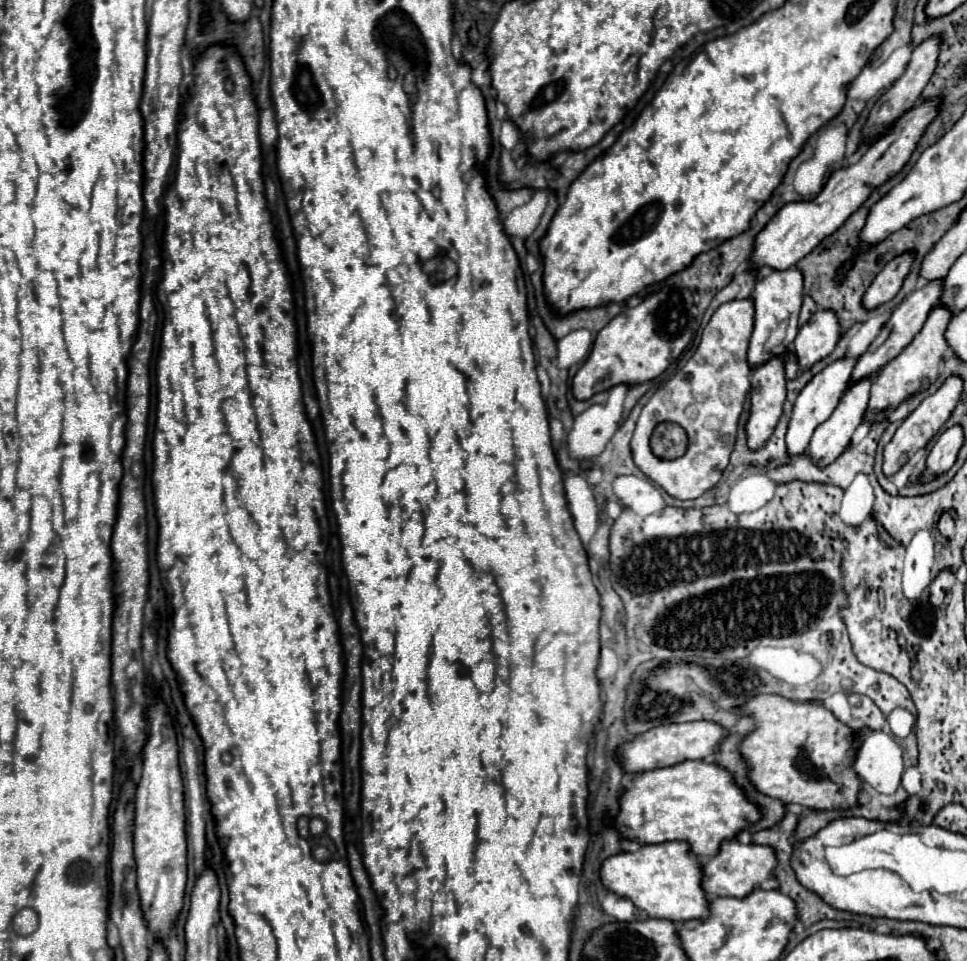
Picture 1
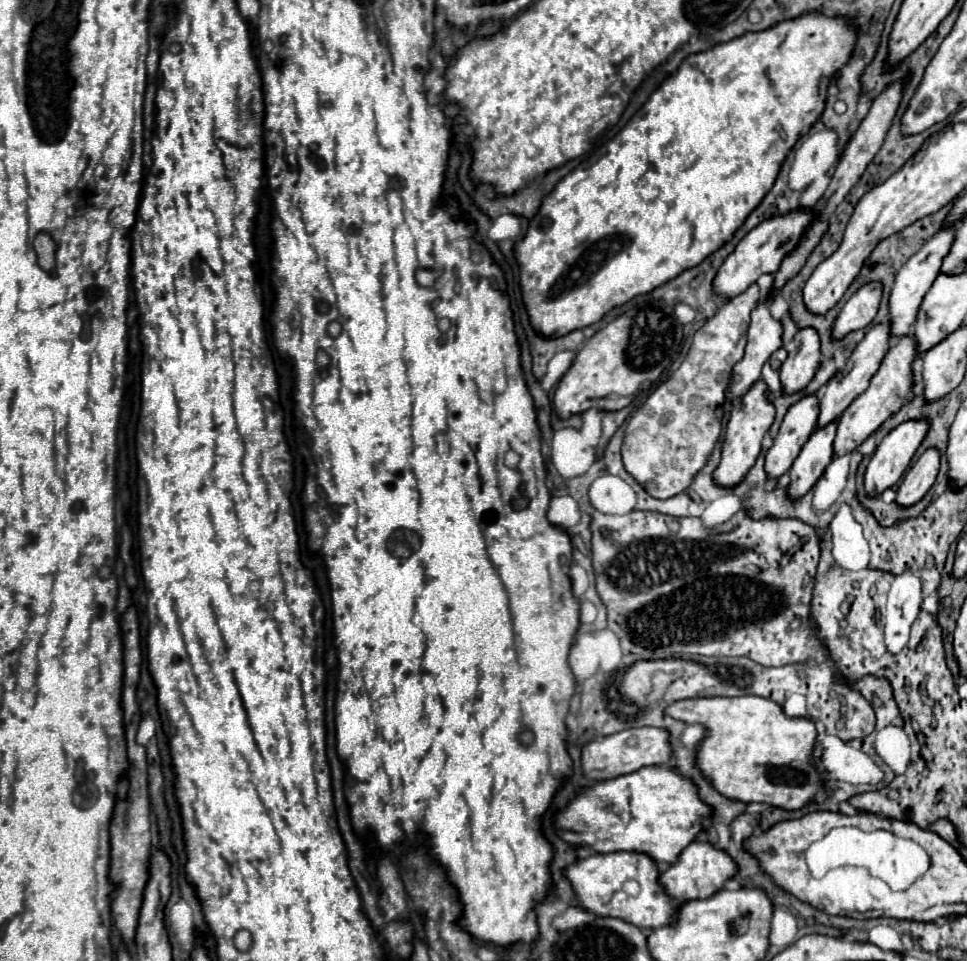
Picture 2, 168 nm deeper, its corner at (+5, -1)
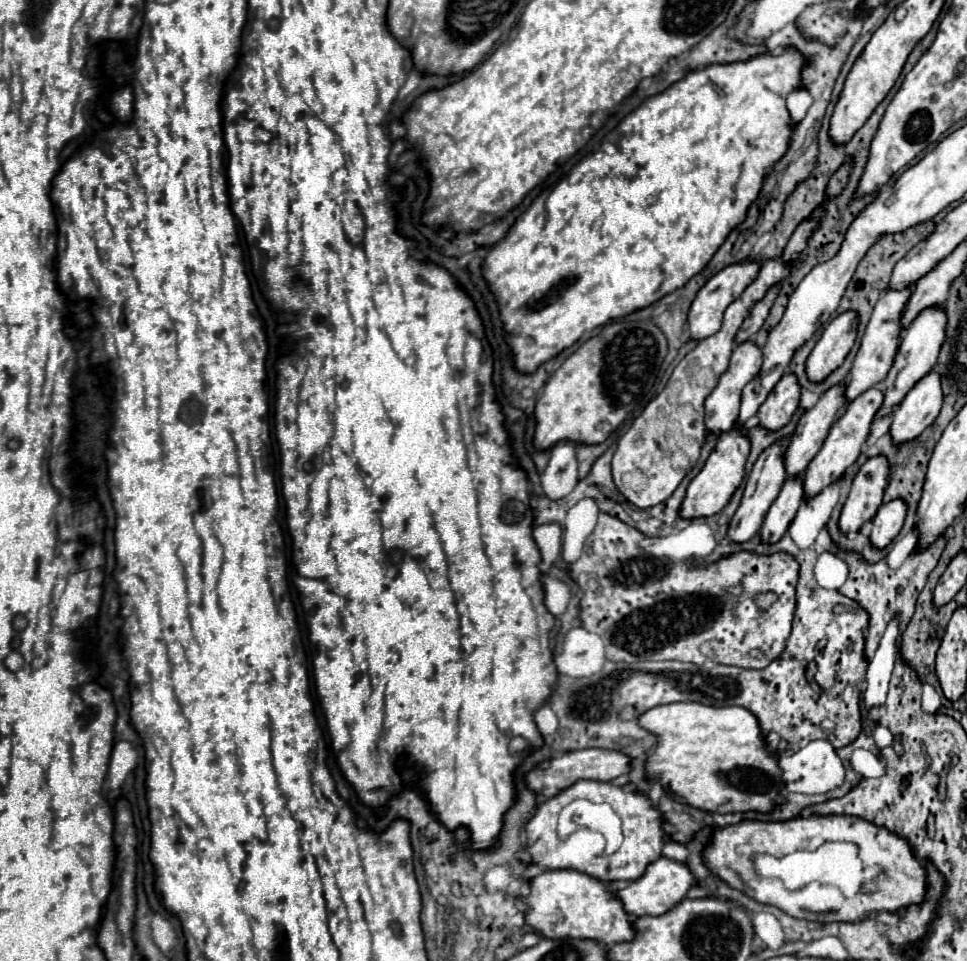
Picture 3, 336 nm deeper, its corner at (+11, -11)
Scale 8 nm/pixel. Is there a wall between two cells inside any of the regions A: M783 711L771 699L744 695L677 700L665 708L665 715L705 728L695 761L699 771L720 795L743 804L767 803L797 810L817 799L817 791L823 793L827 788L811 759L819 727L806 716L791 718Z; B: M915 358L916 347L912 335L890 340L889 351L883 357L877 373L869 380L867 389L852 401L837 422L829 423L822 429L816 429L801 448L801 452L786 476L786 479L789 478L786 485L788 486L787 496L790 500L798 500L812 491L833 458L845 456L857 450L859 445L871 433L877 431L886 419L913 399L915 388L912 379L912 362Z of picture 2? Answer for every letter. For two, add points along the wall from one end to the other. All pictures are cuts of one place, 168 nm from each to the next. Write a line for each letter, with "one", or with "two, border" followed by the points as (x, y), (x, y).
A: one
B: two, border (837, 422), (832, 441), (833, 457)

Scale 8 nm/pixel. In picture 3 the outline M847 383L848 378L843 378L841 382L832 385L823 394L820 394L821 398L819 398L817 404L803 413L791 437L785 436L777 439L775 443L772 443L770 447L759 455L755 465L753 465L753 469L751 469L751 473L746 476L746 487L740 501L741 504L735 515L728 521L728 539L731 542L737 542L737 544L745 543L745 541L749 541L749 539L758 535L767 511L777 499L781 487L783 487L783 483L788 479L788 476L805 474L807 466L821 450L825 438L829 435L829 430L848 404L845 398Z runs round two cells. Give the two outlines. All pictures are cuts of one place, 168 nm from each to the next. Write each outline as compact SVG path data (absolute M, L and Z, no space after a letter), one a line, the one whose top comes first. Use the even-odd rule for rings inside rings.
M843 378L843 380L832 387L829 387L827 391L820 394L819 401L812 407L812 409L806 410L801 416L797 424L797 428L793 434L791 434L789 445L785 452L785 469L787 469L788 476L797 476L805 474L807 466L811 463L811 460L819 453L821 446L827 435L829 435L829 430L835 424L836 419L842 413L844 408L846 408L848 401L845 398L845 390L847 390L848 378Z
M785 436L777 439L770 447L765 449L755 461L751 473L746 476L746 487L743 492L740 506L735 515L729 519L728 539L737 544L749 541L755 535L758 535L761 526L763 526L767 511L777 499L783 483L788 479L787 469L785 469L785 452L789 445L790 437Z

